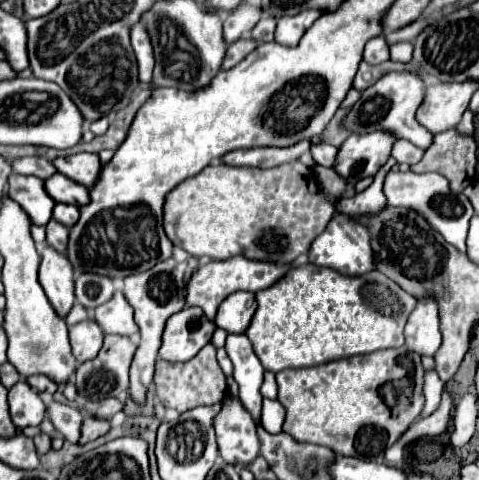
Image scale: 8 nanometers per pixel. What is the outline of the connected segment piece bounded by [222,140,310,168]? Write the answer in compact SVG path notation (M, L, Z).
M300 140L294 146L286 148L274 148L274 146L256 146L256 148L244 148L234 150L222 158L224 164L230 166L258 166L258 168L272 168L280 166L284 162L298 160L304 152L308 152L310 140Z

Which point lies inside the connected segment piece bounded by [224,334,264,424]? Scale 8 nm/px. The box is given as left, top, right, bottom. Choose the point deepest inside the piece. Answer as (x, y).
(248, 372)

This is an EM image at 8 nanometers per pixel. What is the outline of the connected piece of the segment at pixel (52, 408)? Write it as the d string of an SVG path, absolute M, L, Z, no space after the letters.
M50 400L48 406L46 406L46 416L64 440L68 440L72 444L78 442L82 418L84 418L78 408L72 408L68 404L60 404L56 400Z

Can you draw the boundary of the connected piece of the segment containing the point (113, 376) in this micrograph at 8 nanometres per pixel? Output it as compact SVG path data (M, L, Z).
M106 334L100 354L94 360L88 360L88 362L80 364L78 370L76 370L78 394L80 396L92 396L92 394L100 392L100 396L106 396L106 394L108 396L118 396L122 390L128 390L128 370L130 370L134 352L136 352L136 344L128 336Z

